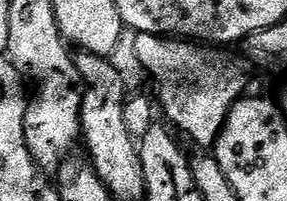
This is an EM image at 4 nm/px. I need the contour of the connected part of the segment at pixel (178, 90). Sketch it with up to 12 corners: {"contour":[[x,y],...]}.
{"contour":[[138,32],[135,53],[168,123],[216,145],[247,92],[217,46]]}

